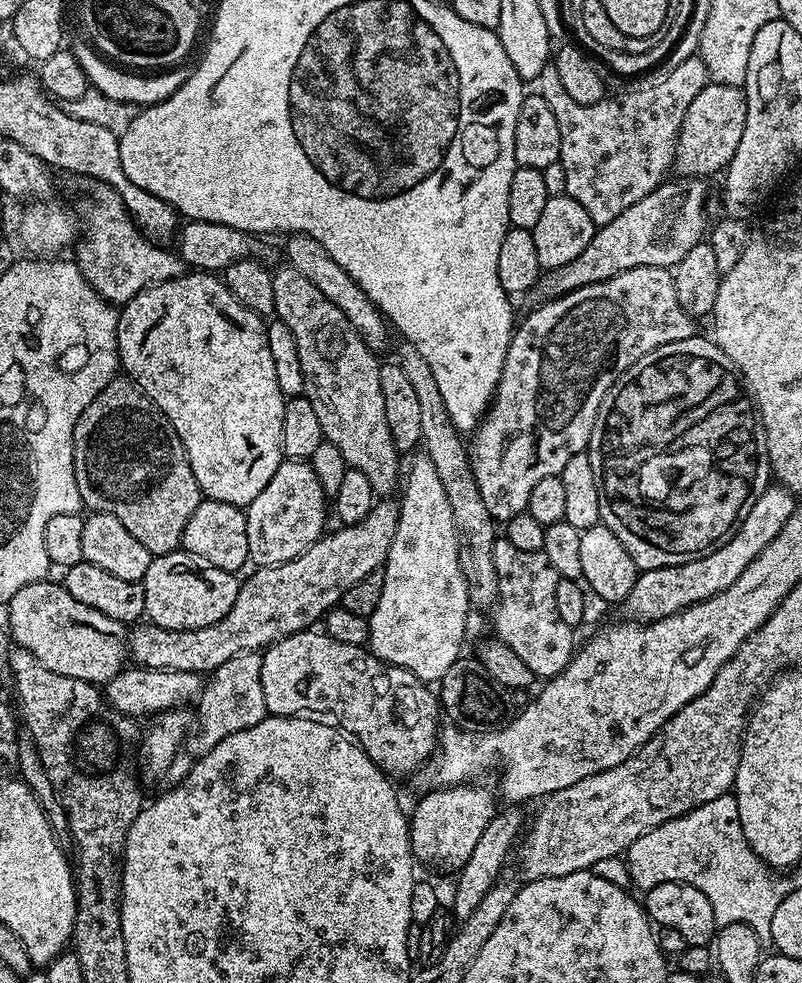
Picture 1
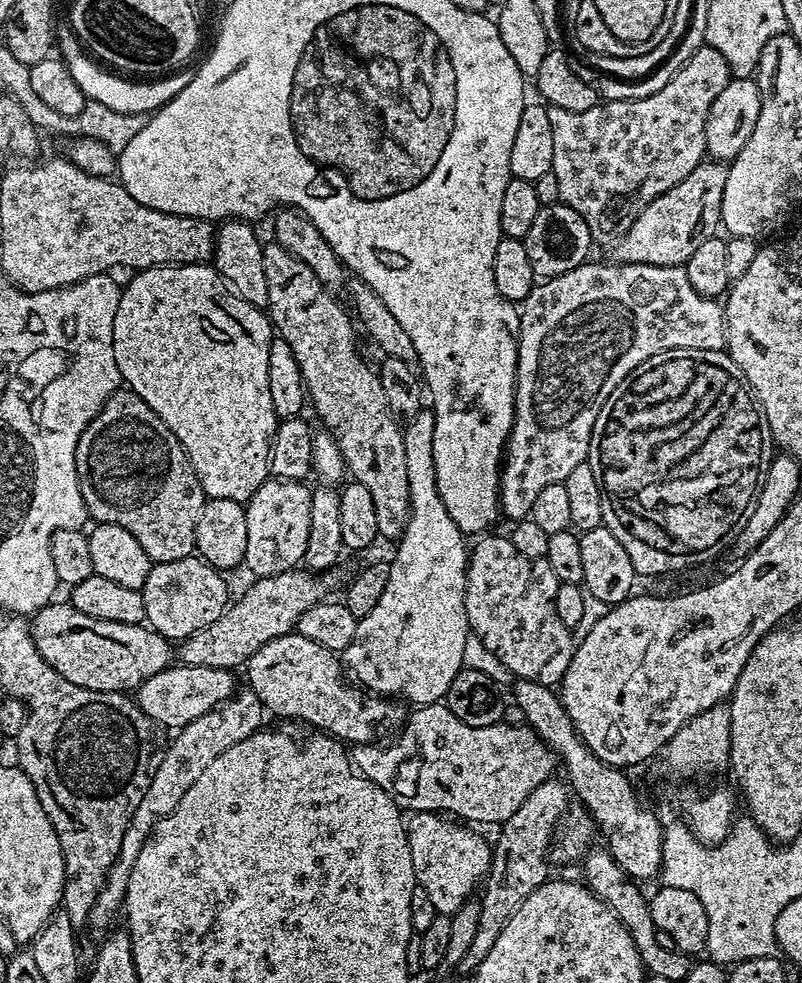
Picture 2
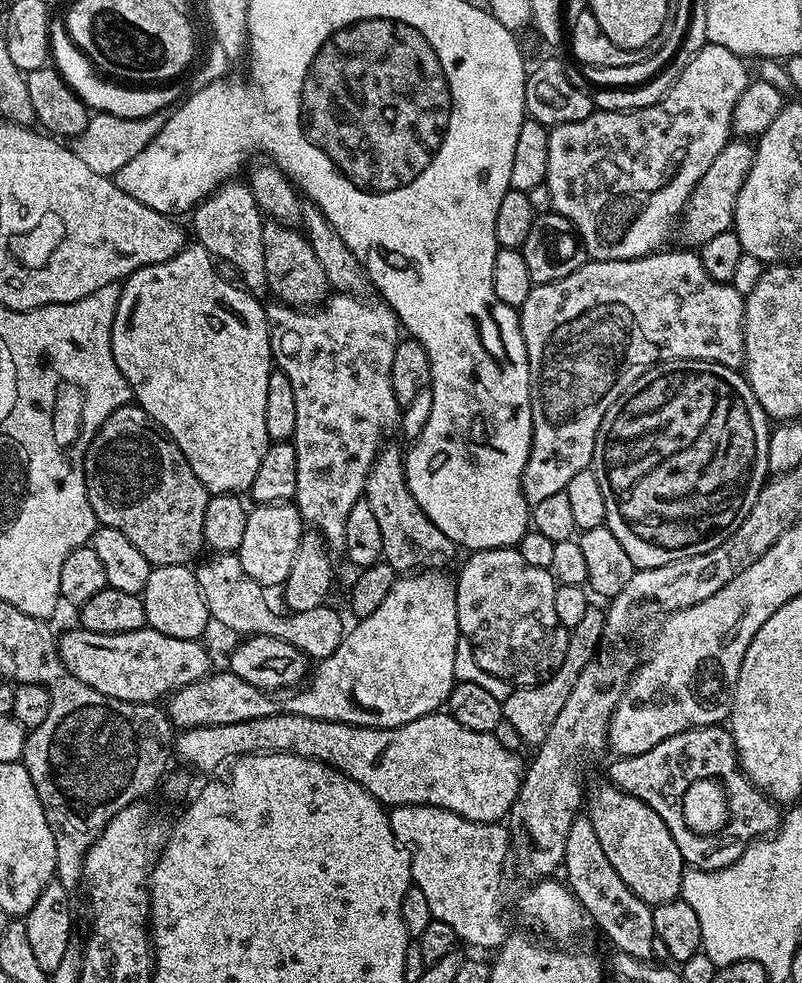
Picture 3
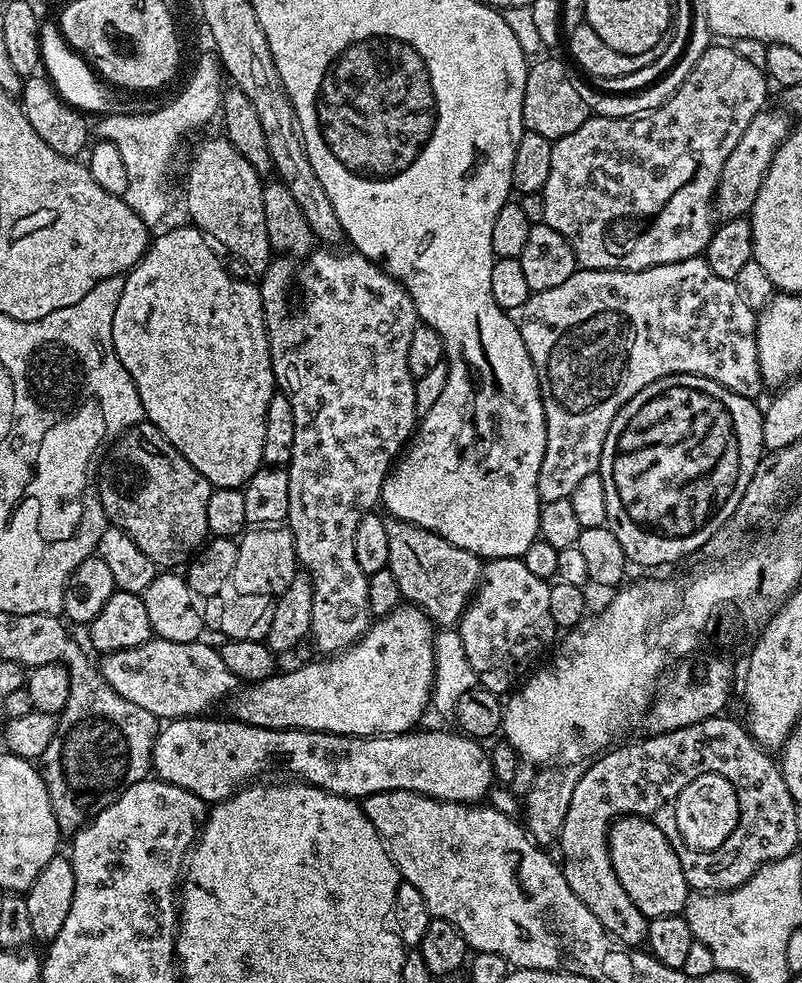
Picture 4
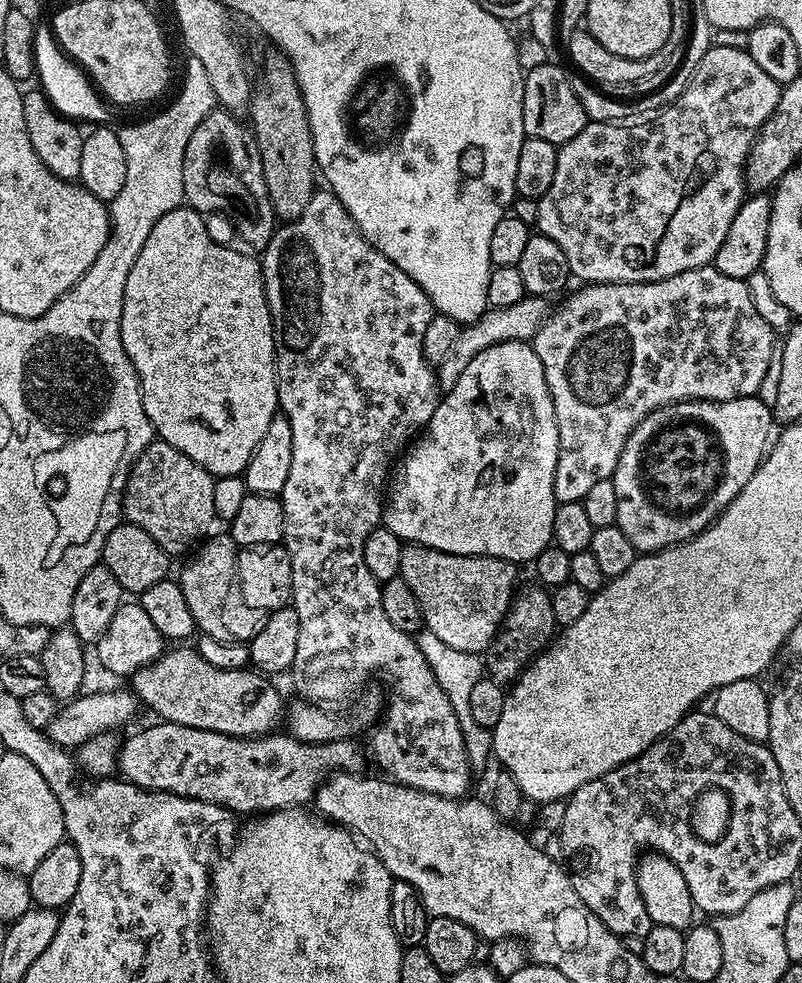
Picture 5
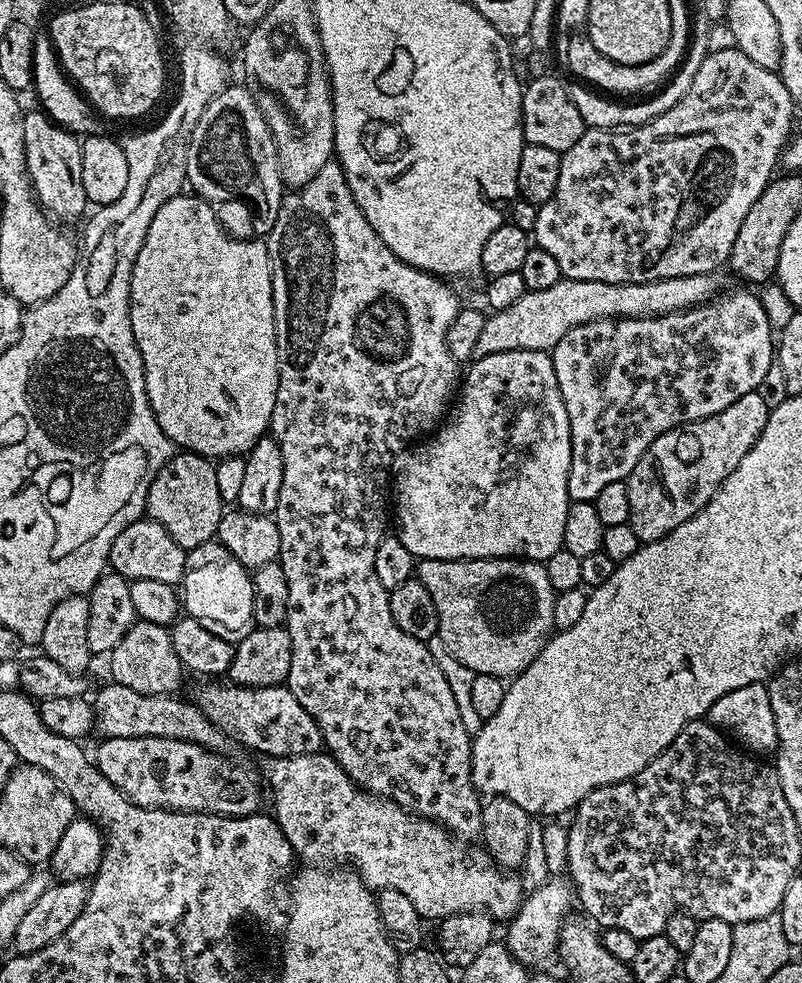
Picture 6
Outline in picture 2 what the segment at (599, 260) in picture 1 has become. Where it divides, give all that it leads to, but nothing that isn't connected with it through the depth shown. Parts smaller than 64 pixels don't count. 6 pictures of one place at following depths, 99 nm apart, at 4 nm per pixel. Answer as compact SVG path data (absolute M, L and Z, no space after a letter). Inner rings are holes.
M705 158L700 165L678 186L670 186L666 194L658 194L650 206L646 206L634 218L630 230L611 245L611 259L618 264L653 264L654 266L681 266L688 261L690 254L698 250L698 245L706 238L717 235L721 227L720 211L722 194L726 191L728 164Z

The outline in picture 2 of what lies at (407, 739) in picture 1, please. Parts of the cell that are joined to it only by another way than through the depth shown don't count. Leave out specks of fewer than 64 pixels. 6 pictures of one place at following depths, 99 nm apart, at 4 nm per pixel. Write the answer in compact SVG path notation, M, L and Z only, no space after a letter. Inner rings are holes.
M296 630L274 638L274 642L266 642L262 650L258 650L249 658L246 671L248 671L247 687L251 688L254 694L258 694L258 698L271 715L273 712L276 716L305 720L306 723L316 727L313 729L324 734L331 734L335 739L352 746L369 743L368 728L378 727L388 716L389 701L387 699L372 698L368 704L369 697L359 687L351 683L348 685L344 681L346 672L342 667L341 657L330 649L323 648L318 642L312 642L310 638L300 636Z

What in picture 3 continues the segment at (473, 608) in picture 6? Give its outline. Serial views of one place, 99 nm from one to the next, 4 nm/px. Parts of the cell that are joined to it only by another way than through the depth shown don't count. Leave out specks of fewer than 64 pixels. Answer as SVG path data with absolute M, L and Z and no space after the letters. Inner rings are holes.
M381 447L372 464L370 474L364 483L363 499L370 506L378 521L378 530L382 533L382 560L397 574L412 574L417 570L436 570L448 560L454 551L451 540L426 518L422 506L414 502L414 494L410 494L406 474L404 473L405 453L396 448Z

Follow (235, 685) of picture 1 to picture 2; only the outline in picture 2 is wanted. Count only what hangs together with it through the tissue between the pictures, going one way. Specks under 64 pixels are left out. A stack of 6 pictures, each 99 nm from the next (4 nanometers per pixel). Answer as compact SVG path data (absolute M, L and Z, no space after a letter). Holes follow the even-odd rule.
M244 686L219 708L210 710L210 714L202 714L202 718L194 718L185 728L179 729L168 749L163 749L156 765L154 778L150 778L150 787L142 794L142 802L138 802L138 810L134 810L134 818L130 818L130 826L126 826L126 834L122 836L122 846L118 850L118 858L114 866L110 866L108 877L104 880L102 890L98 890L98 898L94 898L94 906L88 915L86 930L92 934L104 934L109 931L112 918L123 909L126 898L126 886L130 882L130 870L134 870L134 861L139 851L148 841L148 836L155 830L156 824L162 822L182 802L182 794L194 786L194 782L218 754L226 754L230 746L242 742L242 738L250 738L250 734L261 731L265 727L264 704L251 688Z

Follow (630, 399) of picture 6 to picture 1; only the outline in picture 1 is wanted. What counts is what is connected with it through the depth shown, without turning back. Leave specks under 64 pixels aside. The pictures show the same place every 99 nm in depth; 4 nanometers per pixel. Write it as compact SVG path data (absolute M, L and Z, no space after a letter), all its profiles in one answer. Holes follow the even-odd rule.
M631 268L622 274L618 274L609 280L594 282L590 286L582 286L578 290L568 292L565 296L548 298L543 301L541 308L536 308L524 321L519 321L518 327L513 331L512 341L506 354L506 362L502 366L502 378L498 382L496 392L492 395L492 402L484 414L480 427L476 429L470 440L470 459L473 476L477 482L482 502L485 503L493 519L496 522L506 522L518 514L527 512L530 502L530 490L542 478L559 476L560 471L574 458L574 454L585 451L588 447L588 439L594 430L594 418L598 414L598 406L602 406L602 398L610 390L610 386L624 373L627 368L634 366L638 358L642 358L650 350L658 346L666 346L670 342L678 342L682 338L690 338L697 335L697 321L689 316L688 311L678 302L678 290L674 290L674 278L667 268Z

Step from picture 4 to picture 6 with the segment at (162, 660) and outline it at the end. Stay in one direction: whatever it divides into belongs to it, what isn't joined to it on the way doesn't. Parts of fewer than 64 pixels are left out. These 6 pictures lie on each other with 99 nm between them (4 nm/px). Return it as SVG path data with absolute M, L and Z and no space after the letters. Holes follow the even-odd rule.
M204 682L196 692L194 703L210 723L228 735L229 741L261 752L261 757L301 756L321 751L324 739L316 719L294 698L286 686L247 688L231 682ZM224 683L224 684L220 684Z

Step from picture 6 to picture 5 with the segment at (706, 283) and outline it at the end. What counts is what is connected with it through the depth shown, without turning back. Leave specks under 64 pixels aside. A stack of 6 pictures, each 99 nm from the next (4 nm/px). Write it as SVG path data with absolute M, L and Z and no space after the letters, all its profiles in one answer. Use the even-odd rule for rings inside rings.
M525 294L521 300L514 302L514 306L502 306L501 308L489 308L481 314L472 324L463 325L457 331L454 342L446 349L446 355L442 362L434 365L436 373L436 383L441 389L447 390L458 382L462 370L470 366L470 362L483 348L489 348L495 344L501 344L507 340L531 341L537 330L542 326L542 322L547 318L550 311L550 304L543 296L530 296Z

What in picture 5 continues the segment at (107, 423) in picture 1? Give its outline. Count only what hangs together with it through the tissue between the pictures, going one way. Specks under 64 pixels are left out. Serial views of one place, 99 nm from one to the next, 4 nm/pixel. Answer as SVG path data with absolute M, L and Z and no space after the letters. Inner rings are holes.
M153 439L152 444L146 446L146 450L142 450L142 454L130 465L122 489L123 519L146 530L146 534L150 534L150 538L154 538L154 542L158 542L169 557L176 558L179 552L189 551L188 544L203 541L212 520L217 519L215 485L214 477L198 466L198 462L182 454L182 450L174 450L174 446L165 440Z

